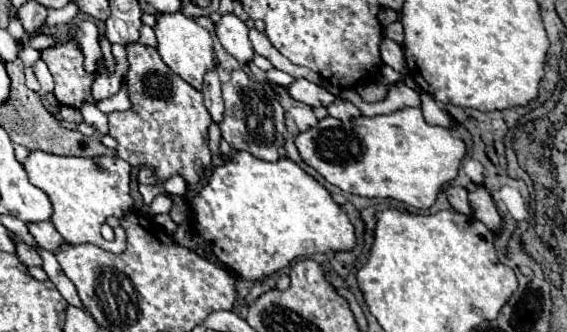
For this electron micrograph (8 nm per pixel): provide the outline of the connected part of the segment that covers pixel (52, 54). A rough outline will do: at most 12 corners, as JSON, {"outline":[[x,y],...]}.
{"outline":[[73,39],[41,51],[61,105],[79,109],[91,97],[93,75]]}

